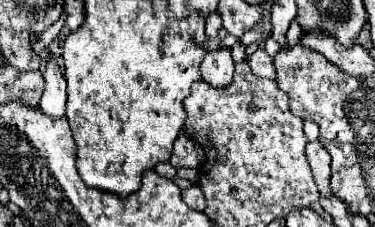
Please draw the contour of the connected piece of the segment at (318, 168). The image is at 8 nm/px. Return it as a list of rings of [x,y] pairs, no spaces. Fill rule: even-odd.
[[[307,143],[305,153],[307,153],[309,165],[311,165],[315,183],[319,187],[319,193],[329,199],[333,195],[331,193],[331,187],[329,187],[329,163],[331,163],[329,153],[319,143]]]

